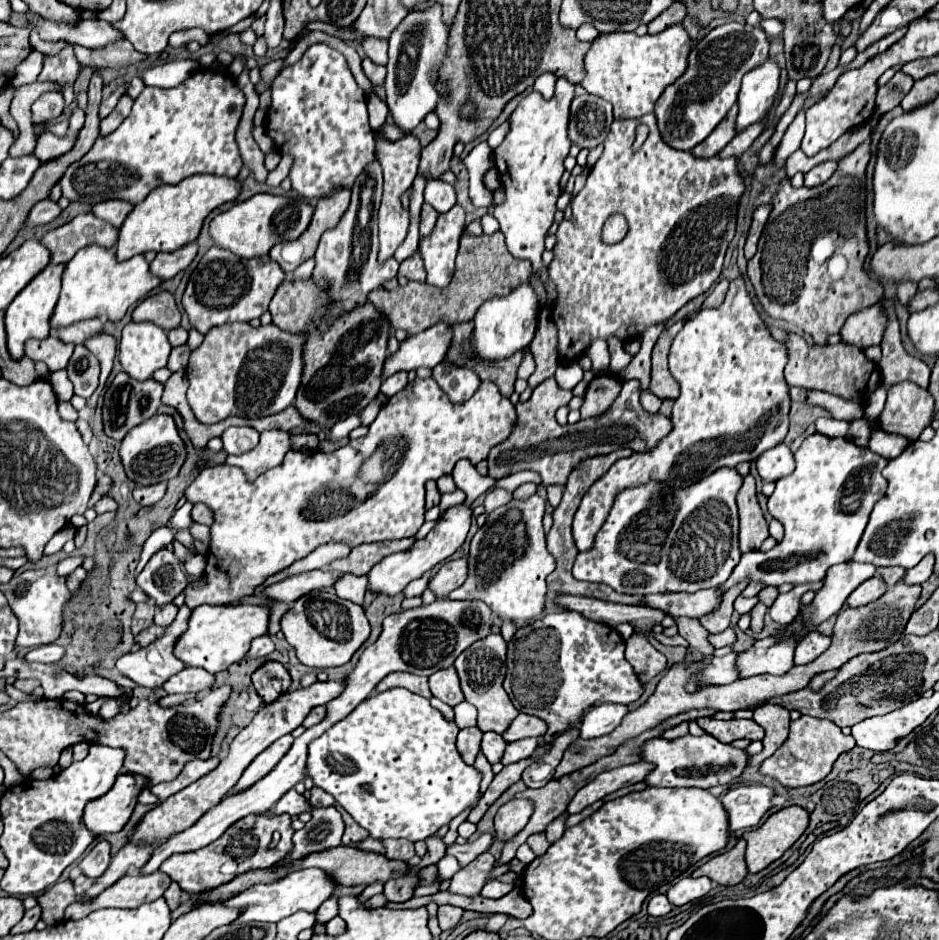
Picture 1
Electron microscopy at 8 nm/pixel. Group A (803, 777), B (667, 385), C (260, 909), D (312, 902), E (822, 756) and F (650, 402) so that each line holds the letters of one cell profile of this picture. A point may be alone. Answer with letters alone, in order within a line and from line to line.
A E
B
C D
F

